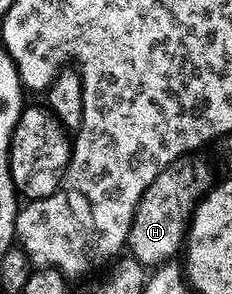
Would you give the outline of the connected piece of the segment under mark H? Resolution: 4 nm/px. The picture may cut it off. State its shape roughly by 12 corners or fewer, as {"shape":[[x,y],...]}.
{"shape":[[198,154],[145,189],[126,250],[154,269],[180,254],[211,190]]}

